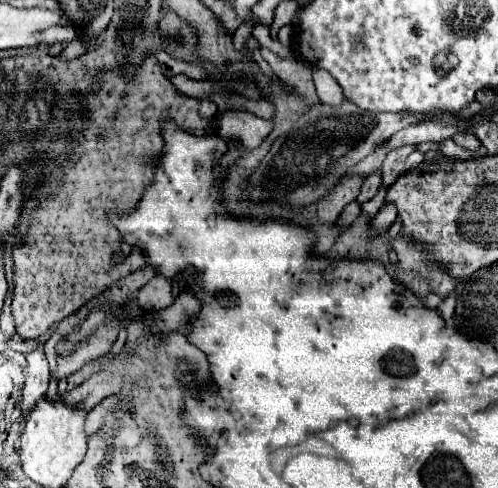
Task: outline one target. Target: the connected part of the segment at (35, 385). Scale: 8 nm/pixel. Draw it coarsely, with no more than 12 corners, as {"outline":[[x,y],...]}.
{"outline":[[43,345],[27,355],[23,413],[45,395],[49,365]]}

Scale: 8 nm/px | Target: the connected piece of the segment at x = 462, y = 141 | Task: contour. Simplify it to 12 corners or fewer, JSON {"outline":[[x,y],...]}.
{"outline":[[457,133],[451,137],[459,147],[477,151],[481,147],[473,133]]}

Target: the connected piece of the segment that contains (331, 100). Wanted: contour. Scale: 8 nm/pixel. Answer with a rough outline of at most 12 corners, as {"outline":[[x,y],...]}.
{"outline":[[315,69],[313,83],[321,103],[335,107],[345,97],[327,71]]}

